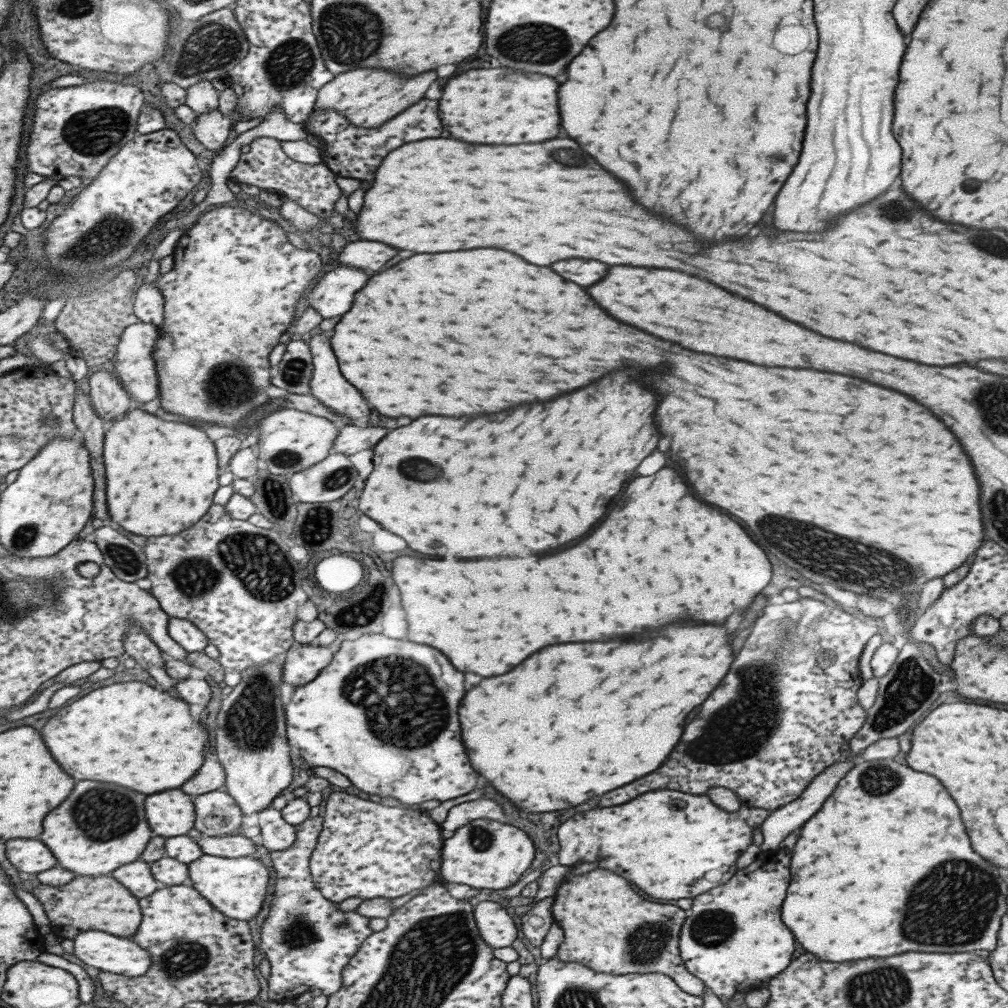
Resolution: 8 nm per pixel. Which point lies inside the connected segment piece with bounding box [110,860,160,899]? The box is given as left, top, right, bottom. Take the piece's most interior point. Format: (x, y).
(136, 877)

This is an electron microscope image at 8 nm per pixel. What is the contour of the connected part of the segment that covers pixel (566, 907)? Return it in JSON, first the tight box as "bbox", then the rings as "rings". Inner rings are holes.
{"bbox":[552,869,704,998],"rings":[[[571,869],[553,894],[552,917],[563,931],[556,950],[556,957],[563,962],[585,965],[595,972],[611,975],[631,973],[661,973],[668,976],[683,991],[702,998],[704,984],[684,966],[678,951],[678,934],[685,918],[685,911],[669,904],[653,904],[633,894],[629,884],[607,870],[593,869],[581,875],[571,875]]]}

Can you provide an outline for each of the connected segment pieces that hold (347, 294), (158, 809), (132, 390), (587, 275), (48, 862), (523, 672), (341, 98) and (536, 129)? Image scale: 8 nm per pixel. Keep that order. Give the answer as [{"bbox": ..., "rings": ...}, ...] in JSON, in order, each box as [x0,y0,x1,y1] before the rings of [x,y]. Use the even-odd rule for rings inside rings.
[{"bbox":[301,266,367,318],"rings":[[[339,266],[322,273],[318,281],[307,290],[301,308],[310,306],[321,318],[341,316],[349,310],[353,294],[367,282],[361,270],[350,266]]]},{"bbox":[145,790,194,839],"rings":[[[181,790],[173,792],[157,792],[157,796],[147,796],[145,798],[145,820],[149,828],[153,830],[153,836],[162,836],[164,839],[185,835],[187,830],[194,825],[194,807],[187,794]]]},{"bbox":[112,320,158,402],"rings":[[[138,320],[123,329],[116,346],[112,372],[122,382],[127,394],[137,402],[149,402],[158,395],[158,378],[152,357],[157,337],[155,326]]]},{"bbox":[553,260,607,286],"rings":[[[559,260],[553,266],[553,272],[557,272],[561,278],[575,282],[579,286],[591,286],[597,280],[601,280],[605,276],[607,266],[595,260]]]},{"bbox":[4,840,55,874],"rings":[[[7,840],[4,848],[9,864],[18,872],[35,874],[55,866],[51,851],[37,840]]]},{"bbox":[459,624,733,812],"rings":[[[667,624],[649,636],[585,644],[553,644],[527,656],[505,676],[483,678],[465,692],[459,724],[471,766],[507,800],[527,812],[575,806],[591,796],[629,784],[667,758],[677,744],[685,716],[719,684],[733,660],[725,626]]]},{"bbox":[311,68,435,128],"rings":[[[373,68],[341,72],[317,91],[311,114],[337,112],[354,127],[375,128],[392,119],[413,102],[421,100],[433,80],[435,80],[435,72],[423,72],[413,78],[405,78],[405,76],[397,76],[395,72],[381,72]]]},{"bbox":[439,68,559,144],"rings":[[[507,68],[467,70],[441,90],[439,118],[447,132],[469,144],[525,144],[551,140],[559,132],[557,82],[549,76],[523,74]]]}]

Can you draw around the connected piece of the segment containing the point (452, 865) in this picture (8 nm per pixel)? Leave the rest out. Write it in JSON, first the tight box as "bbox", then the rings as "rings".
{"bbox":[439,818,534,890],"rings":[[[487,818],[469,820],[453,834],[442,839],[439,875],[448,883],[473,888],[499,890],[515,884],[527,871],[534,857],[532,840],[517,827],[499,824]]]}

